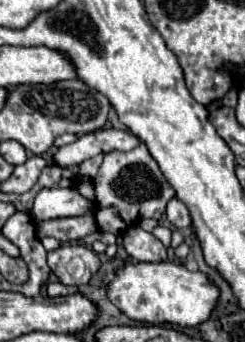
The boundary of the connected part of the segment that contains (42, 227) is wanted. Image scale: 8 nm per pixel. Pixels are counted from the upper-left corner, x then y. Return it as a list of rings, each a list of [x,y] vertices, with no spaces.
[[[87,213],[81,217],[59,217],[59,219],[49,219],[49,221],[37,223],[39,239],[55,237],[61,243],[69,243],[69,241],[75,243],[95,231],[97,231],[97,225],[95,225],[93,213]]]

